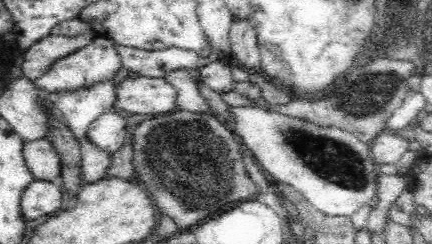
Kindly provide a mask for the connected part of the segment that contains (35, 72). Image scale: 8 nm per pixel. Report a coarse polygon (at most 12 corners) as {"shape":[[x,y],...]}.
{"shape":[[49,34],[21,56],[35,81],[53,61],[83,49],[92,35]]}

